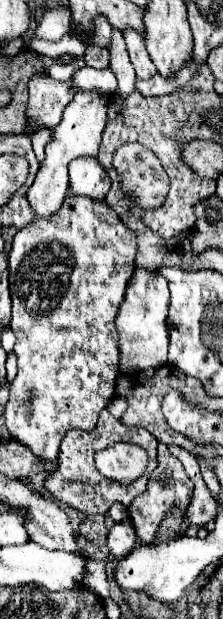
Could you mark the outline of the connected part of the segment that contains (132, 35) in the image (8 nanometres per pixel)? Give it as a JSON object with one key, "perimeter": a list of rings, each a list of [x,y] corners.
{"perimeter":[[[124,32],[124,40],[126,40],[126,50],[130,54],[130,60],[136,68],[136,78],[140,80],[150,80],[154,74],[156,74],[156,66],[152,64],[148,52],[146,52],[146,46],[144,46],[144,40],[138,32]]]}

